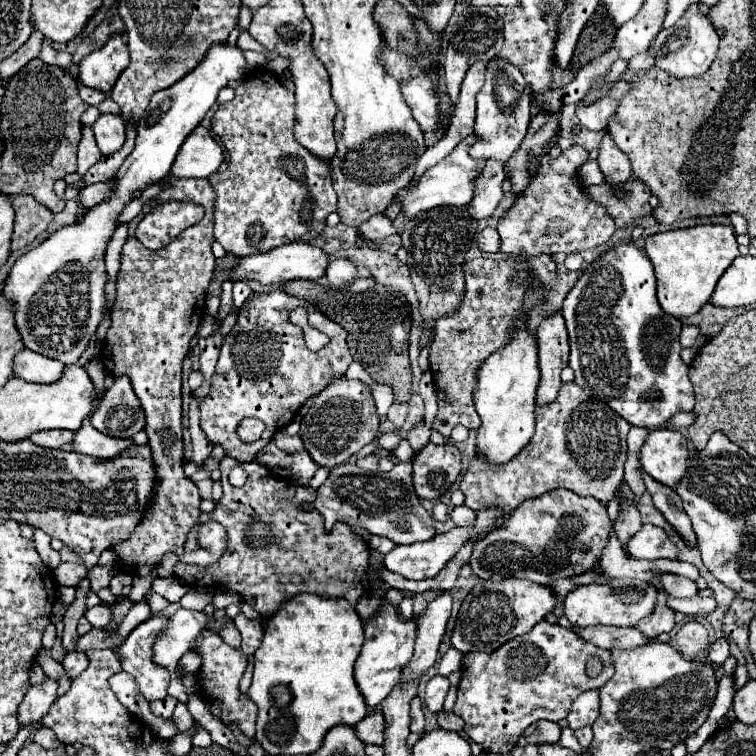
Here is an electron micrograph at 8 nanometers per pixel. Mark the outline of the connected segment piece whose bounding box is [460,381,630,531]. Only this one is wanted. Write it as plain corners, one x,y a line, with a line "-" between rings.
574,381
564,383
556,401
536,405
536,433
512,461
492,465
478,455
470,461
460,481
460,489
466,495
464,505
474,511
484,507
502,509
502,515
490,531
504,527
510,513
526,499
540,497
552,489
568,489
580,497
594,497
606,505
624,479
628,429
628,421
608,405
590,399

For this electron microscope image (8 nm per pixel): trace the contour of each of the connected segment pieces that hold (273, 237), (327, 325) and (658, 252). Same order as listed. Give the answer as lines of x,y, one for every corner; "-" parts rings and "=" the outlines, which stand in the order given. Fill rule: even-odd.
266,69
252,71
236,89
236,97
228,103
220,103
214,113
212,133
220,137
230,155
228,169
210,175
210,183
216,191
216,241
228,253
248,257
252,253
266,253
286,243
310,243
322,233
326,217
336,211
336,193
328,163
312,155
294,139
294,91
288,91
=
284,291
254,293
240,307
238,321
222,343
210,391
200,401
200,429
212,445
224,447
226,455
240,463
250,463
274,437
274,433
284,429
298,415
306,399
320,393
334,377
344,375
350,363
352,355
346,345
344,329
340,329
340,325
330,321
308,301
292,297
-
294,307
308,309
308,325
330,337
326,347
320,351
310,351
306,347
302,329
292,325
288,319
290,309
-
246,417
256,417
266,425
266,431
254,443
242,443
236,433
240,421
=
696,225
686,229
674,229
646,237
644,245
656,273
656,295
660,307
672,317
690,317
702,305
708,303
718,279
740,255
736,233
730,225

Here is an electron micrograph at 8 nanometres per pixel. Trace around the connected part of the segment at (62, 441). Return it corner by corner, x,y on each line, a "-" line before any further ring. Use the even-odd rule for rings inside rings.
40,431
40,433
32,433
30,435
30,441
40,445
40,447
50,447
50,449
62,449
62,447
68,447
68,443
72,443
74,439
74,433
68,433
68,431

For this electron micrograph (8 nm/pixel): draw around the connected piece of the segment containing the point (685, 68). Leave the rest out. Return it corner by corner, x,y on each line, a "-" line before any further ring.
690,5
674,27
662,29
656,35
656,39
652,41
652,49
656,51
656,65
660,69
664,69
666,73
670,73
674,77
698,77
714,61
718,43
720,43
720,39
714,31
712,23
708,21
708,17
698,11
698,5

